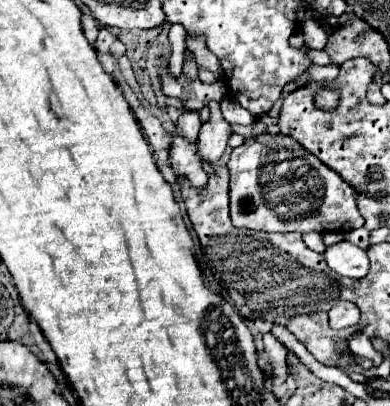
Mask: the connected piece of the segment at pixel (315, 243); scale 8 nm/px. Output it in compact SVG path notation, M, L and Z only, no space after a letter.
M309 232L309 234L303 234L303 242L305 242L311 250L315 250L315 252L323 252L323 250L325 250L321 232Z

